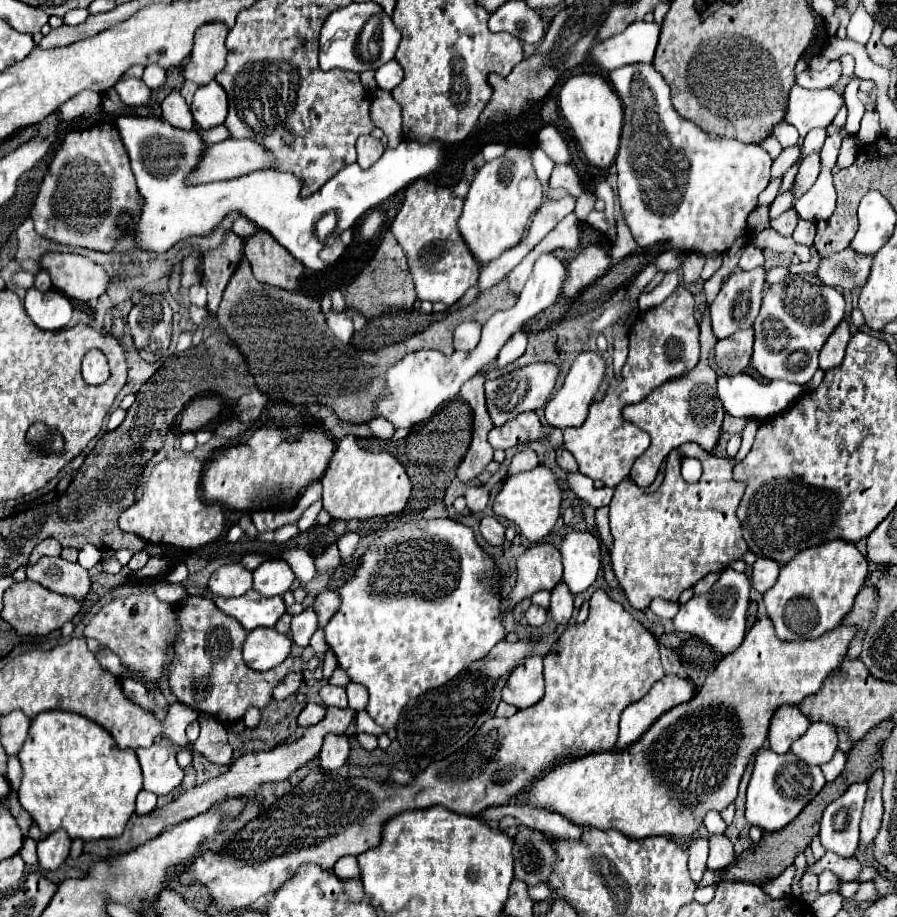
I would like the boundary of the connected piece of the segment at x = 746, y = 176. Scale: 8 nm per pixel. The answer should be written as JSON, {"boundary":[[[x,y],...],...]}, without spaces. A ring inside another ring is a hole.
{"boundary":[[[630,64],[608,74],[614,92],[624,104],[624,128],[616,156],[620,208],[636,244],[648,248],[658,242],[670,242],[684,252],[726,252],[732,242],[746,234],[746,216],[756,208],[758,194],[768,186],[772,158],[758,144],[744,144],[712,138],[694,122],[682,118],[670,102],[670,86],[652,64]]]}

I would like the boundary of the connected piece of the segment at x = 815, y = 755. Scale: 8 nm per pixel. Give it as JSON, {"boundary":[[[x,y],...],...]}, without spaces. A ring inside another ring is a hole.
{"boundary":[[[812,722],[808,732],[792,744],[790,752],[810,766],[822,766],[824,762],[832,760],[836,744],[838,740],[834,726],[824,722]]]}

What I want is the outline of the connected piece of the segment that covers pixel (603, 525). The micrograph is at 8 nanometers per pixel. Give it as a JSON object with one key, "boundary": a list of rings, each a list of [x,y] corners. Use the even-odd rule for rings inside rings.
{"boundary":[[[598,508],[596,510],[596,528],[600,532],[600,538],[606,546],[612,544],[612,536],[610,536],[610,530],[608,530],[608,508]]]}

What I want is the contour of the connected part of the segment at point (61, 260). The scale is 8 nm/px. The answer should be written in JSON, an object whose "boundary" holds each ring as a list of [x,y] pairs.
{"boundary":[[[48,252],[40,258],[42,270],[52,278],[52,286],[74,300],[88,302],[106,292],[108,276],[102,266],[80,254]]]}

